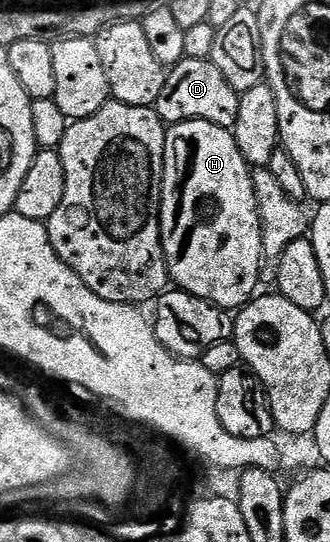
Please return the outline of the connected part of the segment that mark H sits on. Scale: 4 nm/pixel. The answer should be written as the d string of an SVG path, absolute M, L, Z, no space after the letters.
M190 119L184 123L177 123L166 128L167 146L173 152L179 154L183 164L176 169L175 175L168 174L163 185L163 201L159 208L159 239L163 242L163 252L167 262L167 273L170 282L180 291L187 291L193 297L204 299L214 305L222 307L224 311L231 313L236 309L246 307L256 294L255 286L259 283L259 266L264 266L263 258L263 230L259 224L259 210L257 209L257 197L253 193L253 181L251 180L252 168L241 157L241 149L237 149L237 141L234 134L228 128L218 127L209 121Z

